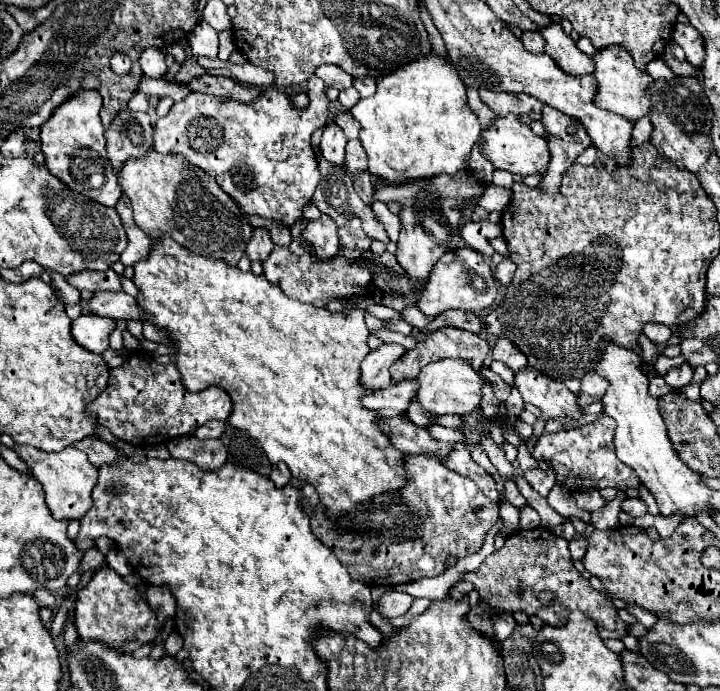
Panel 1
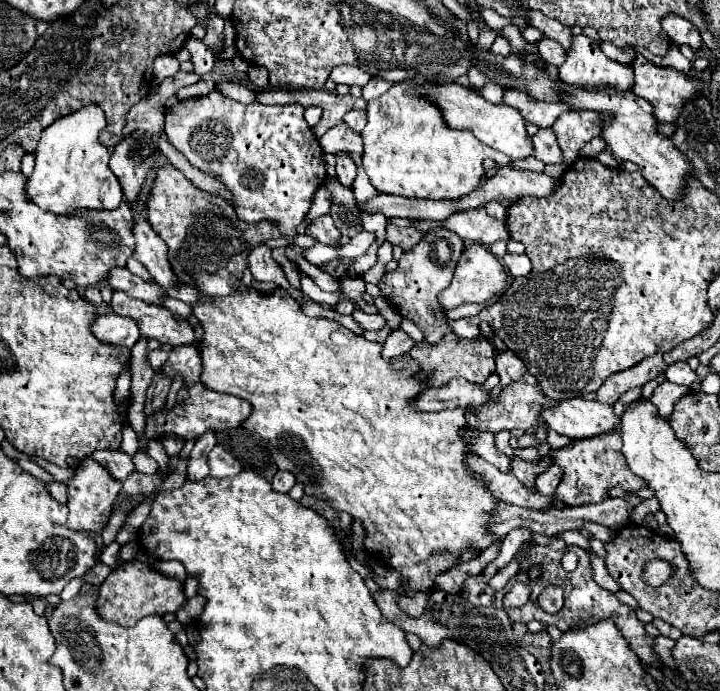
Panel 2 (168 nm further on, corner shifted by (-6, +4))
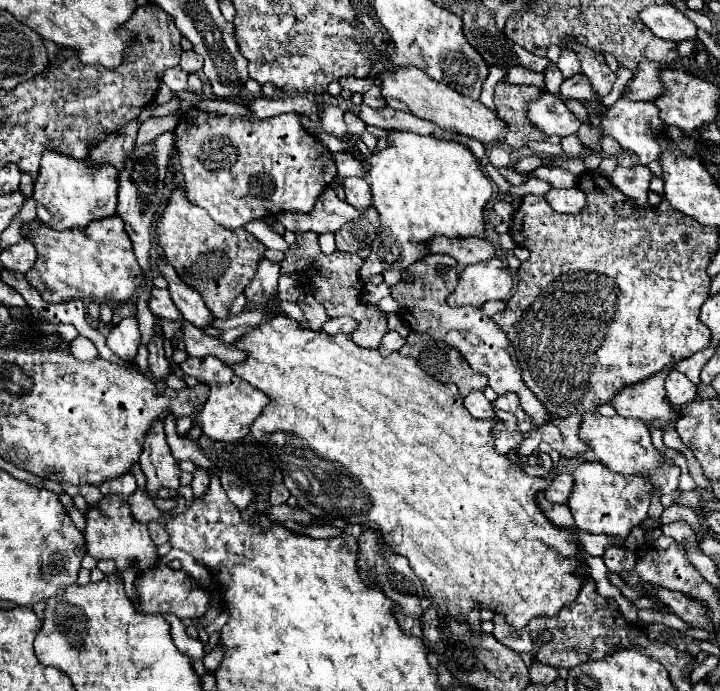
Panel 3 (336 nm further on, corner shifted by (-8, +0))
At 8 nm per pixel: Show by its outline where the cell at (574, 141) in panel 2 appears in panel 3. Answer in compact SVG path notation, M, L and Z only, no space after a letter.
M617 100L615 106L605 108L601 114L599 132L601 136L615 138L623 150L631 150L637 156L641 156L641 164L649 164L657 160L659 146L655 144L655 136L659 134L659 128L665 128L663 120L659 118L659 110L653 102L629 102L629 100Z

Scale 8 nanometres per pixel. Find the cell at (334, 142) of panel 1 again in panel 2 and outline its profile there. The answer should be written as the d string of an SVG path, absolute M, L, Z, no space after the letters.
M337 154L337 180L343 186L351 188L353 180L355 180L355 174L357 174L357 168L355 168L353 160L347 154Z

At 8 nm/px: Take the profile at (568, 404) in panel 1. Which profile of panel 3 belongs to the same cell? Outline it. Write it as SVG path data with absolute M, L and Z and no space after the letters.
M585 412L579 426L579 440L583 440L583 444L587 444L587 448L607 468L615 472L623 472L623 474L641 472L643 476L651 480L651 484L655 484L655 490L659 494L671 494L673 490L677 490L679 466L663 460L663 456L651 444L649 428L645 422L639 422L635 418L623 418L619 414L615 414L613 418L605 418L597 412Z

